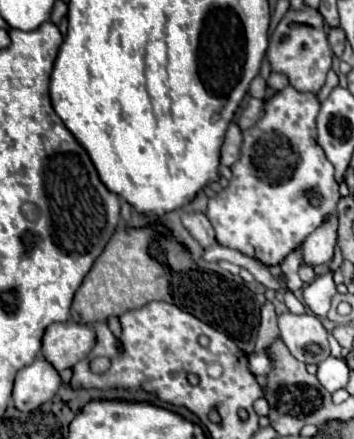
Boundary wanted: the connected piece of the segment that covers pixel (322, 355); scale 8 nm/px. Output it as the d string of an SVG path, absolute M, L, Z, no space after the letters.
M290 311L278 315L280 339L290 353L304 363L320 363L330 355L328 333L316 315L294 315Z

